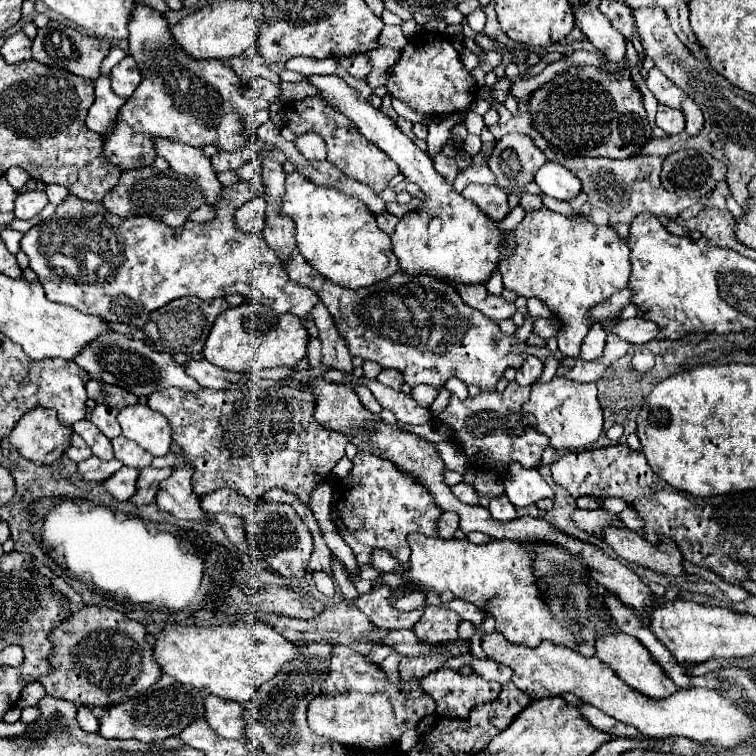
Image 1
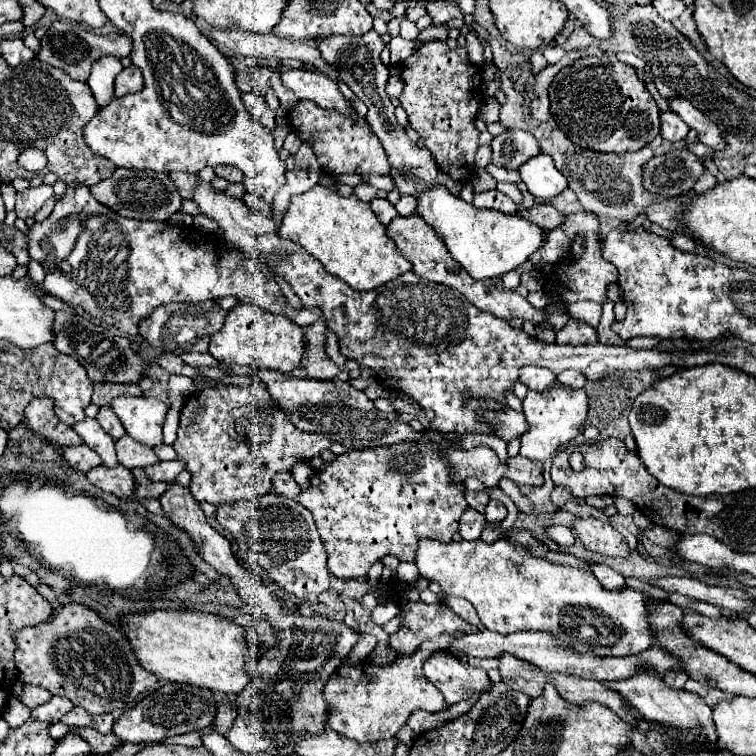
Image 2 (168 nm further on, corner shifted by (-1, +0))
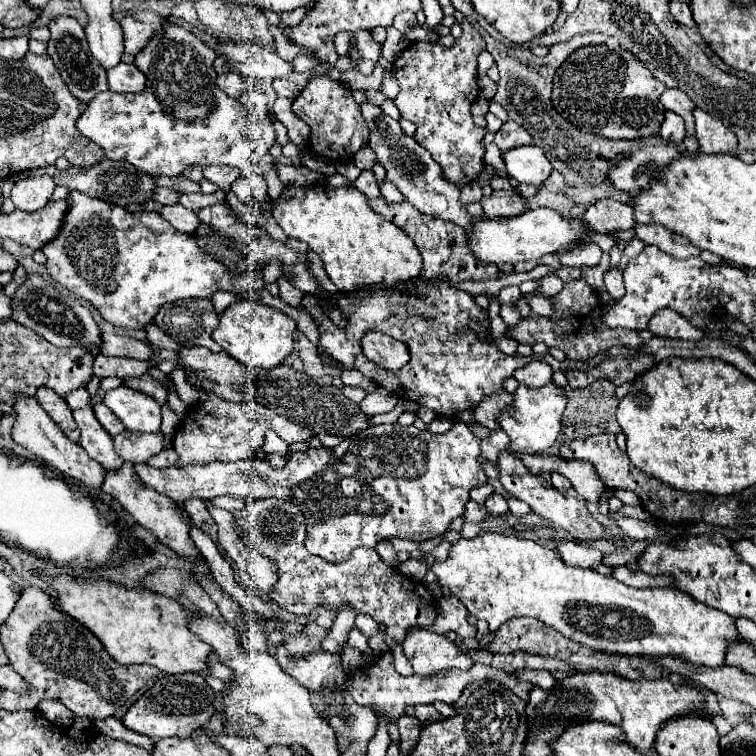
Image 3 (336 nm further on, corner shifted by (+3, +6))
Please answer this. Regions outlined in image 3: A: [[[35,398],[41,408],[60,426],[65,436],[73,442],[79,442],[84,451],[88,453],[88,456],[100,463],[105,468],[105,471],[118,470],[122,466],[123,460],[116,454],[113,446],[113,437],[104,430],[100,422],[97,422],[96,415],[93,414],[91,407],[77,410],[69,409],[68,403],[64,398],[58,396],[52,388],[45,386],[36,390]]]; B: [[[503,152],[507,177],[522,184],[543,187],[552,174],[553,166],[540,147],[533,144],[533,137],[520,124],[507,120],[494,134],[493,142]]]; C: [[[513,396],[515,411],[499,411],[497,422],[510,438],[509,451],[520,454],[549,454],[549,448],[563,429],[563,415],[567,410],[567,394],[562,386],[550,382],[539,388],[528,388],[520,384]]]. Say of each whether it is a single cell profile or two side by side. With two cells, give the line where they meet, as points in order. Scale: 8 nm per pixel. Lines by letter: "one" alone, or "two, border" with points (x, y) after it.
A: two, border (73, 410), (73, 420), (80, 433), (79, 441)
B: two, border (532, 143), (517, 145), (503, 153)
C: one

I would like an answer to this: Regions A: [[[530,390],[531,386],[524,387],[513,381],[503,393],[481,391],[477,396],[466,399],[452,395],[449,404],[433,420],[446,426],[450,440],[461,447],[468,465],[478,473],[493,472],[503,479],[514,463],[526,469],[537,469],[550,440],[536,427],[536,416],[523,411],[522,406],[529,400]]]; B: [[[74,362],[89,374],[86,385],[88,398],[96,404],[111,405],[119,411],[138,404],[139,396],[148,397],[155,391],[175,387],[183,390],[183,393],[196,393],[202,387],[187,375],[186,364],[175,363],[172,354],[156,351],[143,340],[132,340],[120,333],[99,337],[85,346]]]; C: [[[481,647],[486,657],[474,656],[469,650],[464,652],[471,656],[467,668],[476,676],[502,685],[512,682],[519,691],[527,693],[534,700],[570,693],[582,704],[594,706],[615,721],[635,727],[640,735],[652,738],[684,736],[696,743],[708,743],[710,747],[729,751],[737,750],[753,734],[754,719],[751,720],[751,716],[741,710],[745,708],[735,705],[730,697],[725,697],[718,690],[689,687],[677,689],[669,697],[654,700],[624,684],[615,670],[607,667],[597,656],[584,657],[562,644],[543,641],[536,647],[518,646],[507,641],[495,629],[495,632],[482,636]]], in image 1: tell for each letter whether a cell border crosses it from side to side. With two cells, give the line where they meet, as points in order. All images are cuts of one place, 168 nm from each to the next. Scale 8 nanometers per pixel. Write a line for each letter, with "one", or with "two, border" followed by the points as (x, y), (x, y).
A: one
B: two, border (90, 379), (100, 379), (106, 383), (119, 385), (138, 396)
C: two, border (486, 657), (488, 656), (508, 666), (513, 673), (512, 681)

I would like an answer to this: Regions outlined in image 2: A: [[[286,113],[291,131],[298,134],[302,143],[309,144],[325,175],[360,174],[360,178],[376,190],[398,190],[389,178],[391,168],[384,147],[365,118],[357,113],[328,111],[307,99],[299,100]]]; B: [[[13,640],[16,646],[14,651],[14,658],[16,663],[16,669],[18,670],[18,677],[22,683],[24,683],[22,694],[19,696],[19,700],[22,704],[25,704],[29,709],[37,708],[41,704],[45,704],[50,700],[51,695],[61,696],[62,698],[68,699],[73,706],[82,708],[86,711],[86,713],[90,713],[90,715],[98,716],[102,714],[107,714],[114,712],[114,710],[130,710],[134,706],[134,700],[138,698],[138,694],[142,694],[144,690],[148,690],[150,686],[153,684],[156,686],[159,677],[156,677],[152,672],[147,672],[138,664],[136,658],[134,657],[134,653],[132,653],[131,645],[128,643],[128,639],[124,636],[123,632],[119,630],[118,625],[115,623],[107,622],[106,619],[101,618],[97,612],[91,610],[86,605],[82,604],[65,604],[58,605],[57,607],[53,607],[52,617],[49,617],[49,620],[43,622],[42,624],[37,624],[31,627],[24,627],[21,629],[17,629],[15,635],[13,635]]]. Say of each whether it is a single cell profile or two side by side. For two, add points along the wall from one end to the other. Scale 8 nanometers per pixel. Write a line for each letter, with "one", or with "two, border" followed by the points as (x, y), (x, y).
A: two, border (360, 175), (367, 172), (388, 175)
B: two, border (24, 683), (40, 685), (51, 694)

